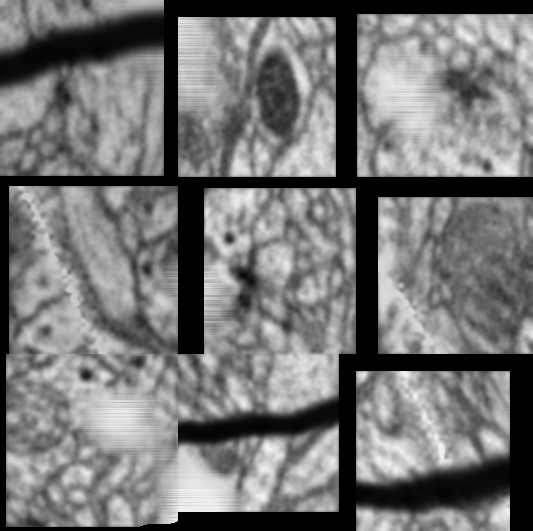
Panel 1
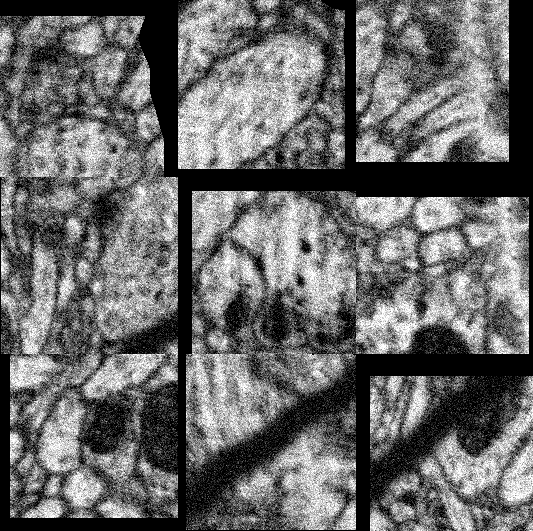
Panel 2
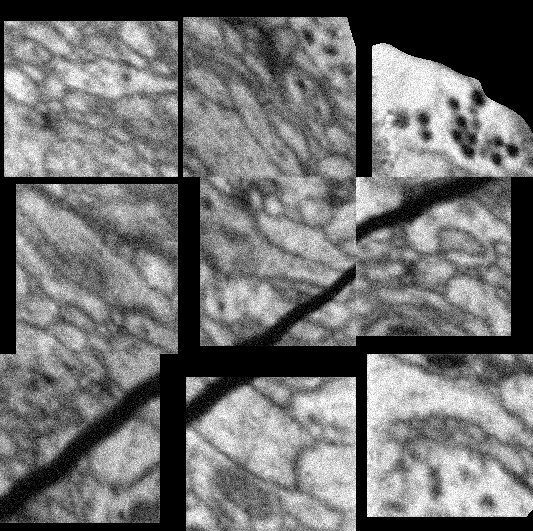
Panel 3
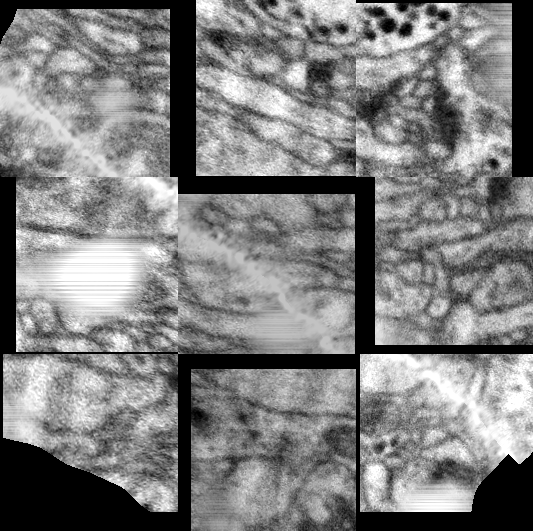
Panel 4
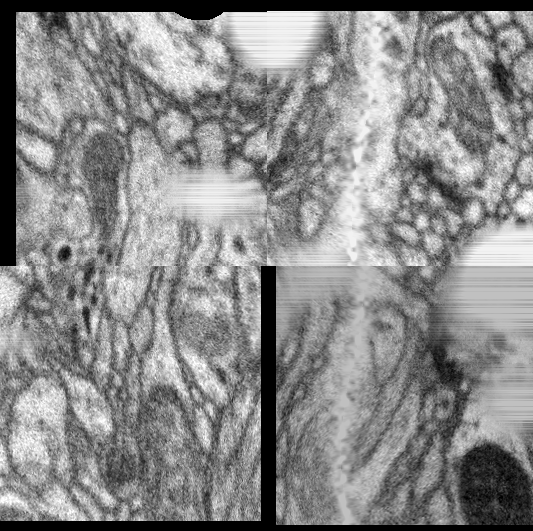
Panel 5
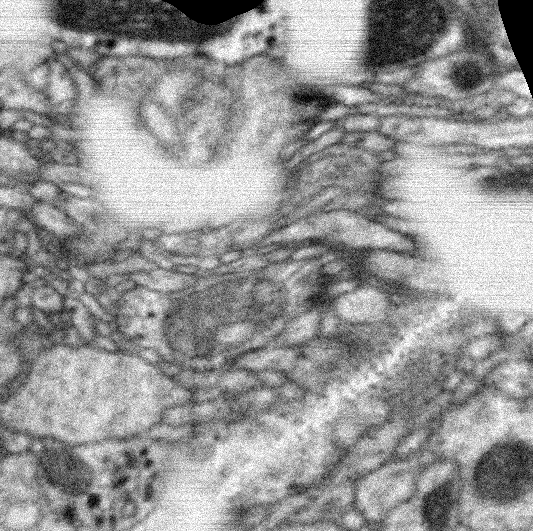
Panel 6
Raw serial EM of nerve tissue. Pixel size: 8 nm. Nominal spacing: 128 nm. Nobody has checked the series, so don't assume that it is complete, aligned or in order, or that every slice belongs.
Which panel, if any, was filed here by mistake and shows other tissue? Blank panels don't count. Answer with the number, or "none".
2

